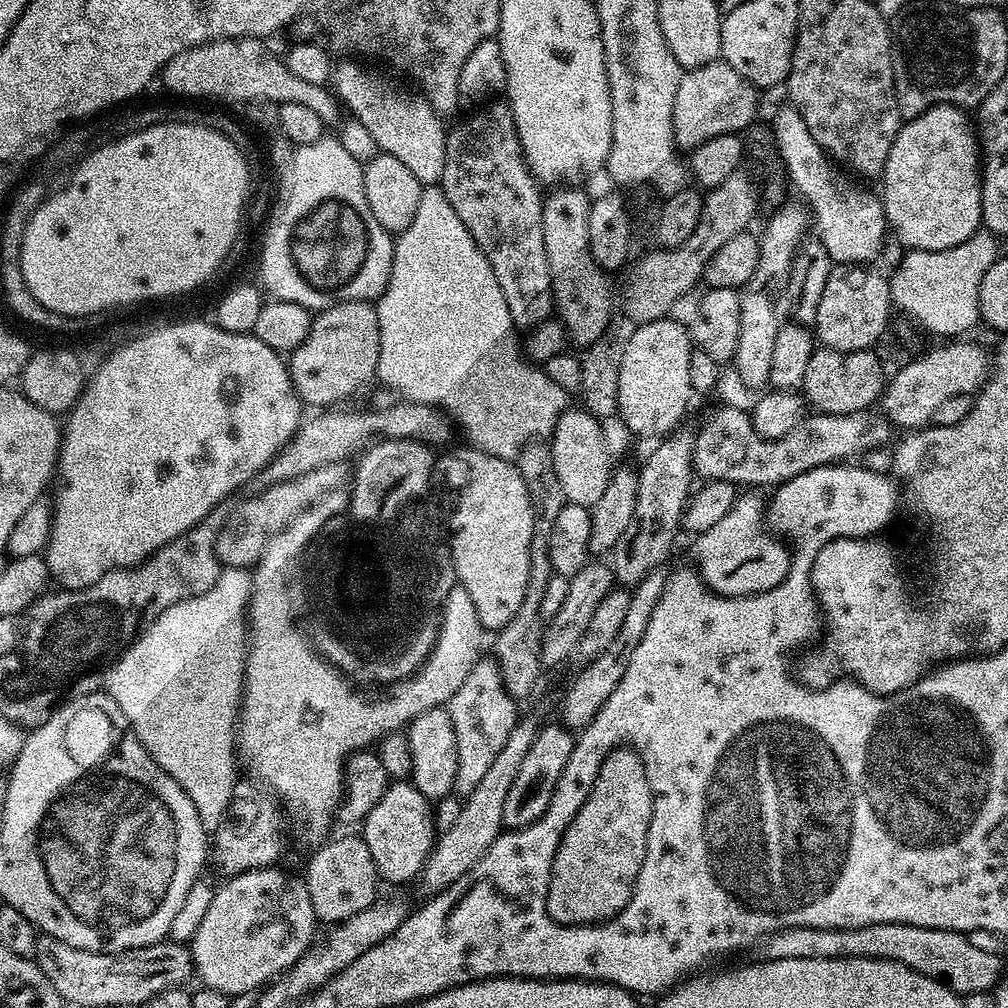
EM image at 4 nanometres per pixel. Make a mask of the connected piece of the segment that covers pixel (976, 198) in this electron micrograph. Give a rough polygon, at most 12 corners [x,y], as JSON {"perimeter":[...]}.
{"perimeter":[[967,111],[900,128],[882,173],[905,249],[982,228],[982,153]]}

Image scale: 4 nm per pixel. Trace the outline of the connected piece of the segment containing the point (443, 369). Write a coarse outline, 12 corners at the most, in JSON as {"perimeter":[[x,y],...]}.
{"perimeter":[[440,187],[395,237],[376,376],[515,461],[570,393]]}

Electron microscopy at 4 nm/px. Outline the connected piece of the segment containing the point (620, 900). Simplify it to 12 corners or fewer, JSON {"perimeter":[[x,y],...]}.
{"perimeter":[[631,747],[601,762],[556,845],[546,910],[630,902],[654,806]]}

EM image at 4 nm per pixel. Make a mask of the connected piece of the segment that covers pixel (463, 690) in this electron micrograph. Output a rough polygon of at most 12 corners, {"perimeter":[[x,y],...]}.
{"perimeter":[[495,659],[446,707],[458,742],[452,791],[474,794],[518,719]]}

